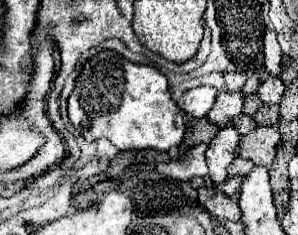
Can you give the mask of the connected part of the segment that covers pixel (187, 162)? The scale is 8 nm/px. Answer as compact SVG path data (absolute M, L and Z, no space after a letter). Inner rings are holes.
M199 144L191 148L187 154L183 154L179 160L173 160L169 164L157 164L155 170L175 178L175 180L191 180L195 176L207 178L207 164L205 164L205 144Z

